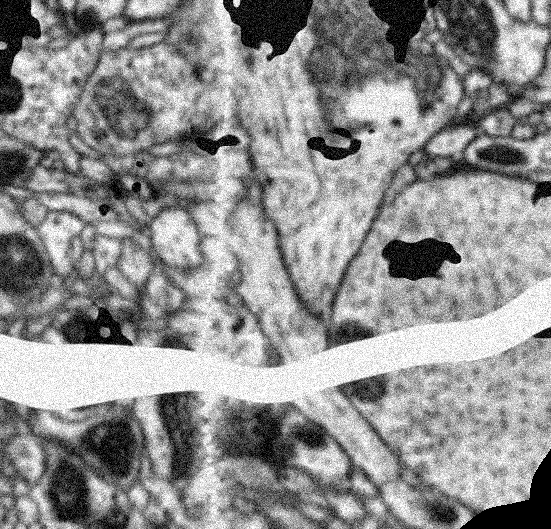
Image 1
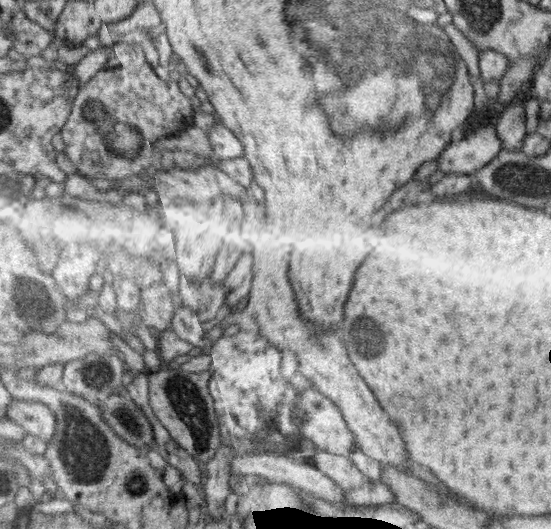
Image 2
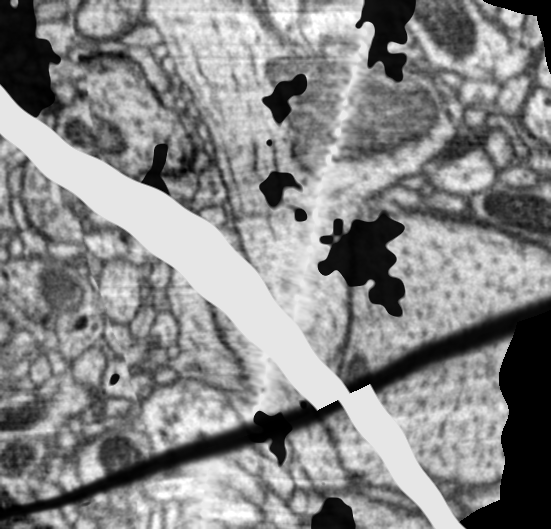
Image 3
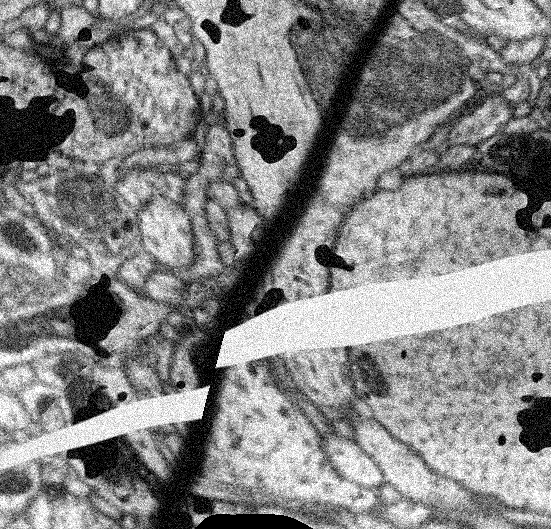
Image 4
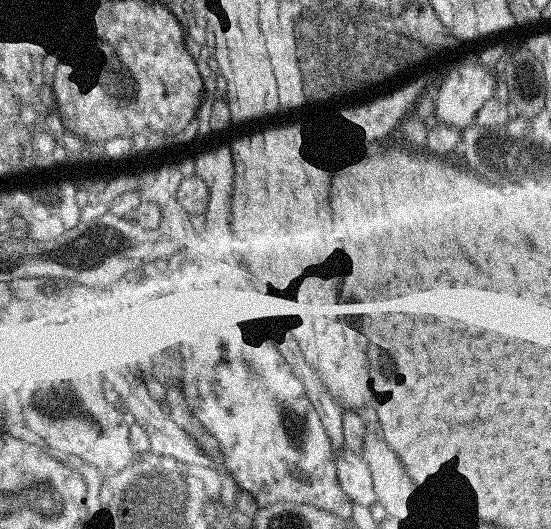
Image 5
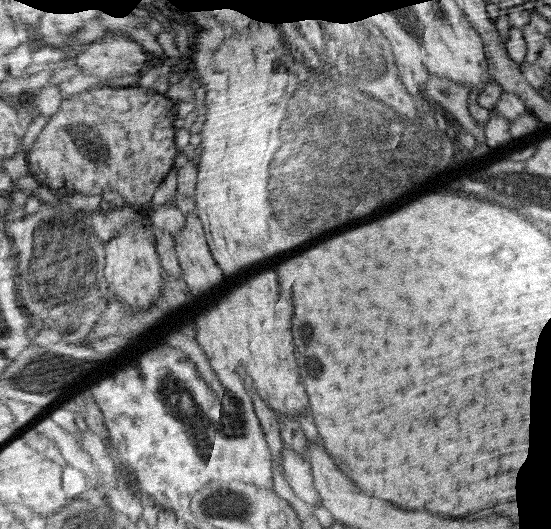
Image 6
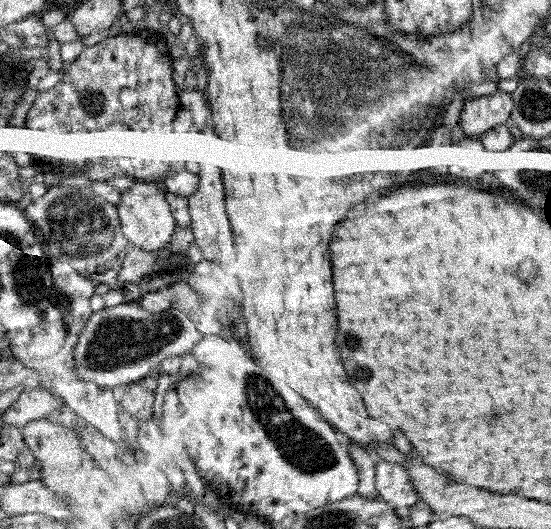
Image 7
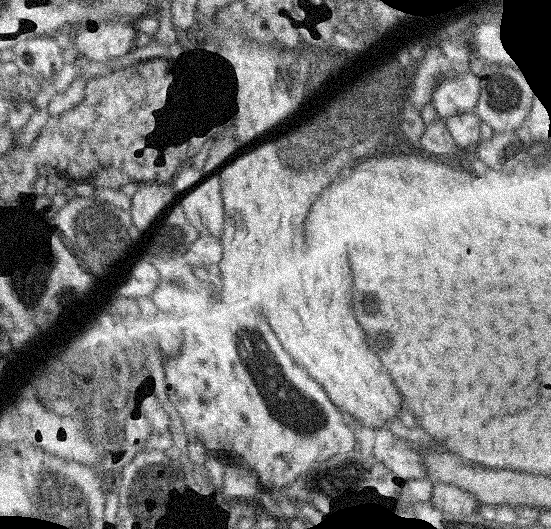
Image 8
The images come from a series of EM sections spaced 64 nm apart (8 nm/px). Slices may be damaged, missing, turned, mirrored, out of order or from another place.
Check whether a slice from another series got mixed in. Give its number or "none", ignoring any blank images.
none

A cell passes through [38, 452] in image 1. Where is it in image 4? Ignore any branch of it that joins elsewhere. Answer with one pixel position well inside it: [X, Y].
[6, 411]

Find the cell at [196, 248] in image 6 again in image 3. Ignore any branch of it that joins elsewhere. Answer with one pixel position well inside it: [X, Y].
[206, 359]

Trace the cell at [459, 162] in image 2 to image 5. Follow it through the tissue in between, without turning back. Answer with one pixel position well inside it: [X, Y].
[459, 101]

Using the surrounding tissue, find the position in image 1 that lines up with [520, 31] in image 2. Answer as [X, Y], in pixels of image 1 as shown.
[510, 46]

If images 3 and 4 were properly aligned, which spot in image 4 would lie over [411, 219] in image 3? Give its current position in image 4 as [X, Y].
[416, 188]

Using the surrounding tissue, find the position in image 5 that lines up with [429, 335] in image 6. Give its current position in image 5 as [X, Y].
[467, 336]

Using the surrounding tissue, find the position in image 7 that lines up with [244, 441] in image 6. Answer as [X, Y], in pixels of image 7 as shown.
[327, 467]

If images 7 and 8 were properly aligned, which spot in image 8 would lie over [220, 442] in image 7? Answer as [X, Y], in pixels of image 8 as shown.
[210, 389]

